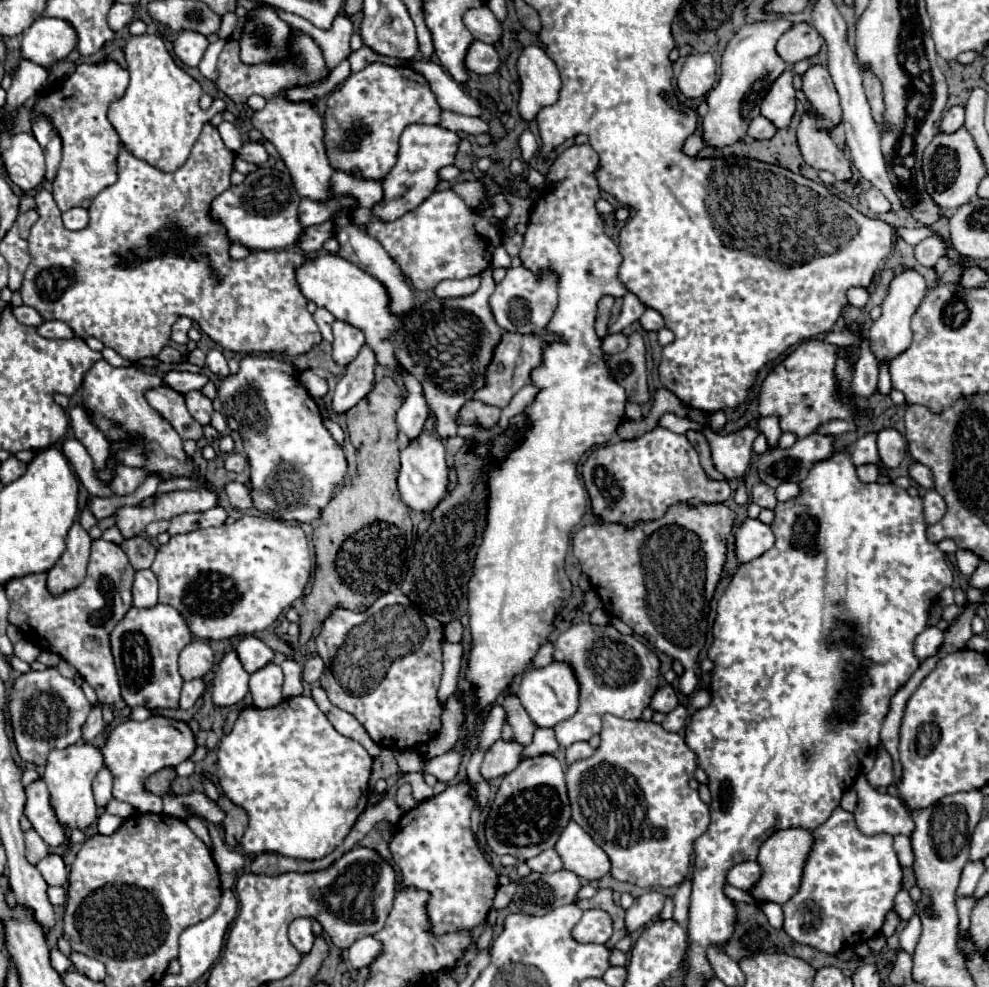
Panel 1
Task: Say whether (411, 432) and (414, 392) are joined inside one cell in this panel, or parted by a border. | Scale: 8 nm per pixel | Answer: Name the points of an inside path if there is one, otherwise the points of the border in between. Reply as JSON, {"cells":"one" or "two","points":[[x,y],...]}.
{"cells":"one","points":[[410,412]]}

